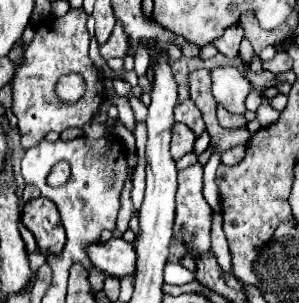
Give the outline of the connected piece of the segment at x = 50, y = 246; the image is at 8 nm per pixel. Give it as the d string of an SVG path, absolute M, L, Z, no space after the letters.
M40 196L26 202L20 220L34 234L40 252L44 252L46 256L60 252L60 248L64 246L64 228L52 200Z

